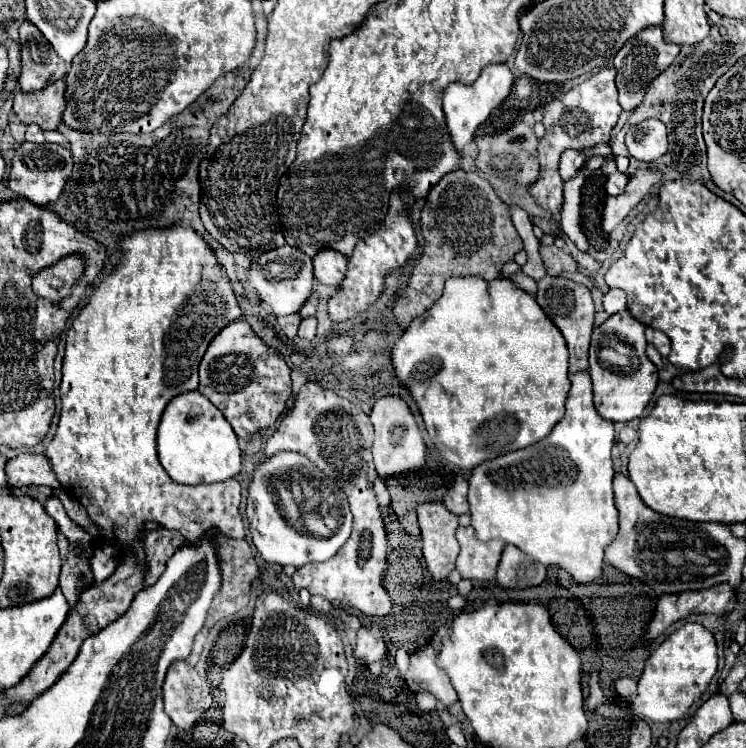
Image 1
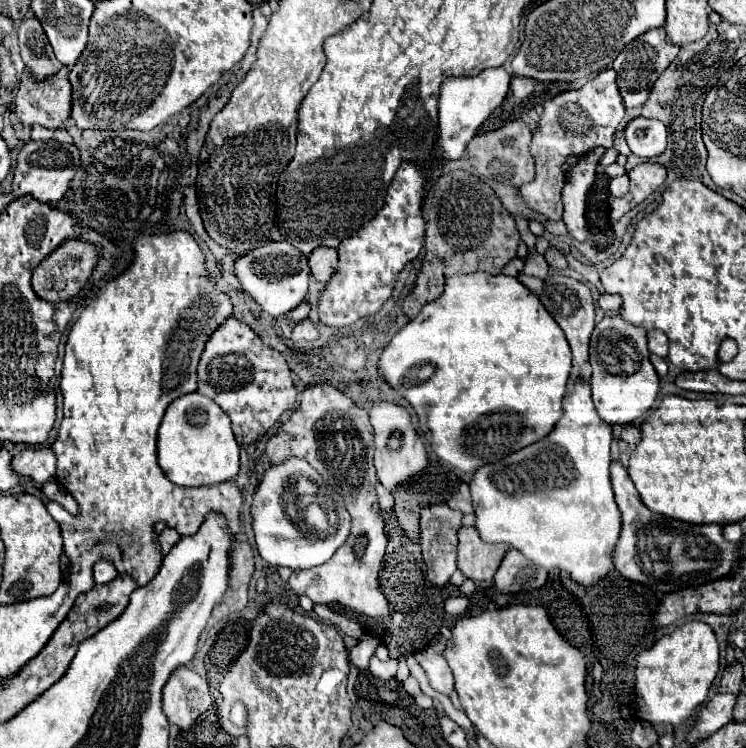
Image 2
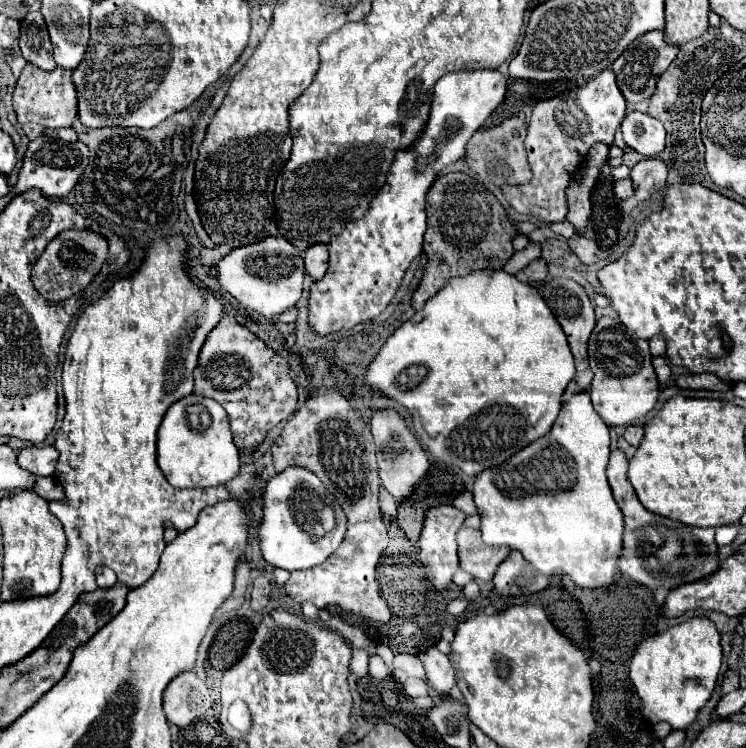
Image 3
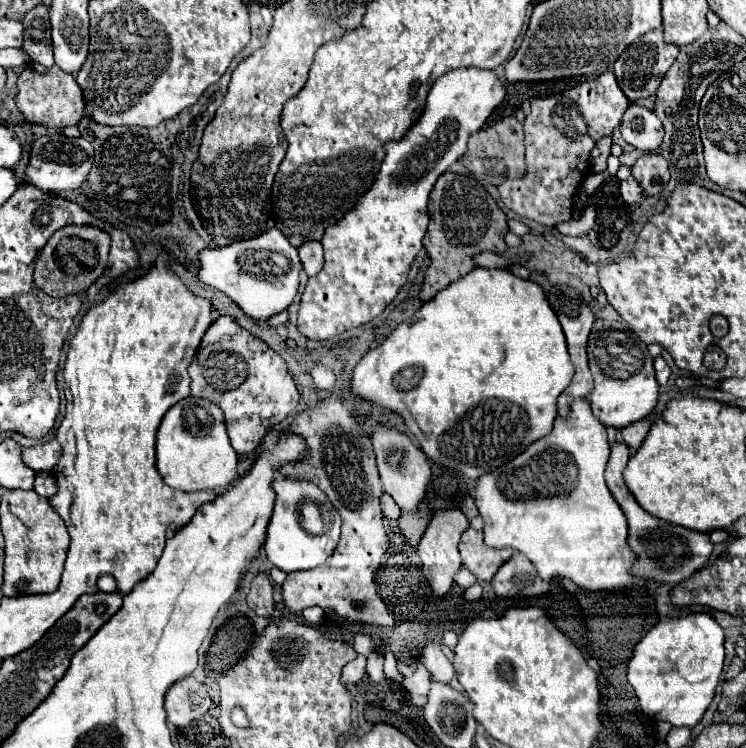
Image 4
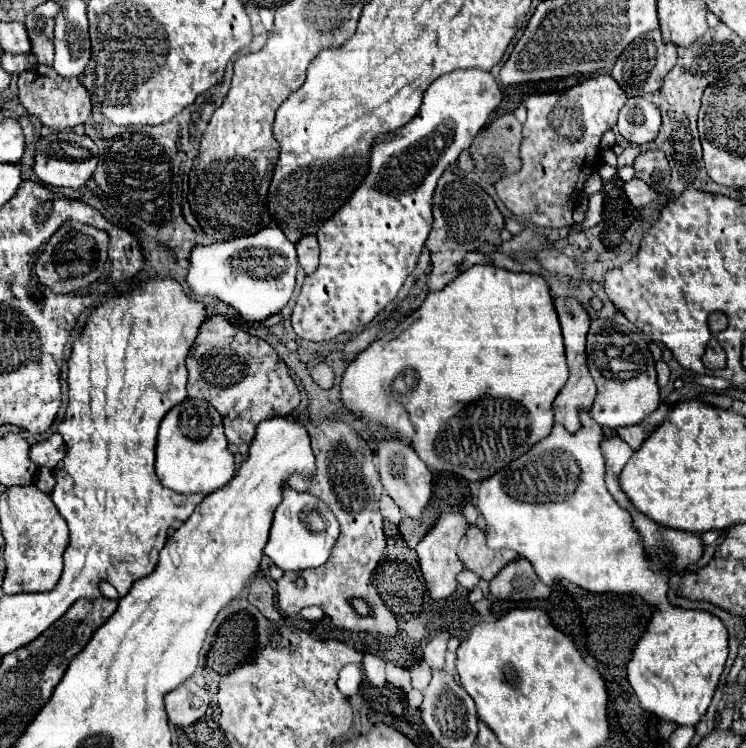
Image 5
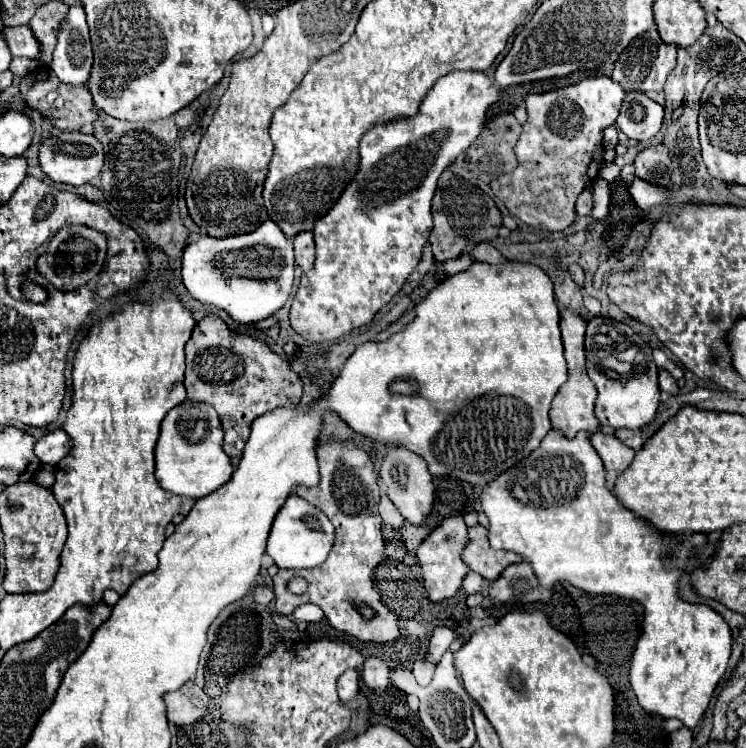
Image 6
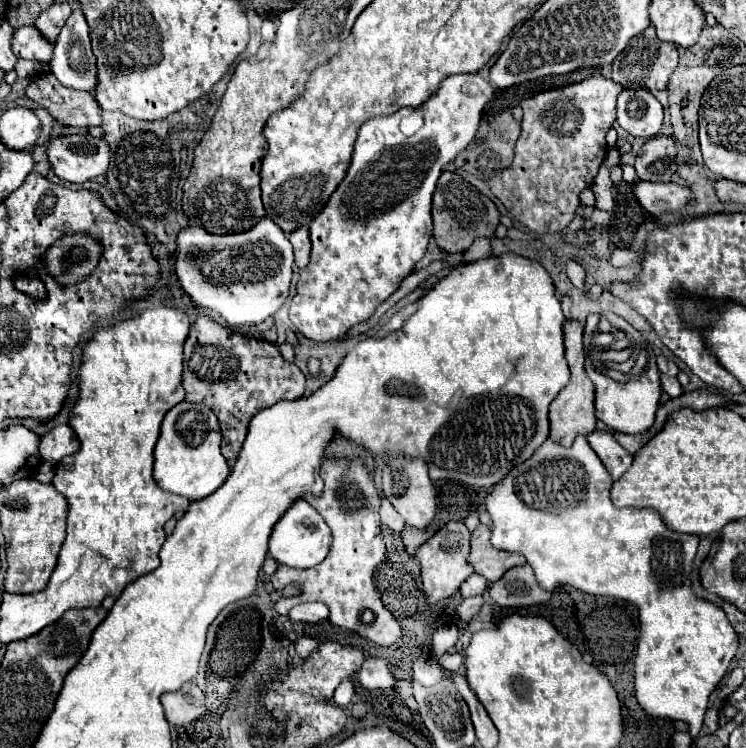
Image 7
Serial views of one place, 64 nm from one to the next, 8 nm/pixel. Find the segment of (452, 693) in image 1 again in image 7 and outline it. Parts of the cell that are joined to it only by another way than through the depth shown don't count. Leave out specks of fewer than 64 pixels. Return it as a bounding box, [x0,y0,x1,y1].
[432,626,458,658]

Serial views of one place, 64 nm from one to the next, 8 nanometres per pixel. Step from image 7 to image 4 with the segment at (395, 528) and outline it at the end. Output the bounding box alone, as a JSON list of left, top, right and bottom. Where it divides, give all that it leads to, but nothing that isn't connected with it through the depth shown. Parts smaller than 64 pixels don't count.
[380,494,400,520]

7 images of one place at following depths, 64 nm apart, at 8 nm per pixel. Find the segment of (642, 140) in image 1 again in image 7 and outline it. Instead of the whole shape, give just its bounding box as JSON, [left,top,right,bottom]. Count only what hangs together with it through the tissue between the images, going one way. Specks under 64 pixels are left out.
[618,90,664,138]

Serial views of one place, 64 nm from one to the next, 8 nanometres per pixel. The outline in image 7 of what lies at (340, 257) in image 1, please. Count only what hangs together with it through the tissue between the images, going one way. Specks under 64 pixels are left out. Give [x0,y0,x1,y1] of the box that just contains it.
[290,228,310,268]

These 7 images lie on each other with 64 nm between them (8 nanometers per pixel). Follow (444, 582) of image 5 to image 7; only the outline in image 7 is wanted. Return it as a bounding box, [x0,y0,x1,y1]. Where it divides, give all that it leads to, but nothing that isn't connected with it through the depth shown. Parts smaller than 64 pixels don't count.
[416,522,474,604]

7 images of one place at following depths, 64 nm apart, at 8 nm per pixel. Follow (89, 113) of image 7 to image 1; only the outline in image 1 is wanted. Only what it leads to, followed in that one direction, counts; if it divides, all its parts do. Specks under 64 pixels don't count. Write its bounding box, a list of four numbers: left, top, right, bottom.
[14,78,66,130]

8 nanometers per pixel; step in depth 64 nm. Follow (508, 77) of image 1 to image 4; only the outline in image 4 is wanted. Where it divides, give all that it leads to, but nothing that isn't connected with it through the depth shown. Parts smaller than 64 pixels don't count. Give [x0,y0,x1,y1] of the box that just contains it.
[298,70,504,340]

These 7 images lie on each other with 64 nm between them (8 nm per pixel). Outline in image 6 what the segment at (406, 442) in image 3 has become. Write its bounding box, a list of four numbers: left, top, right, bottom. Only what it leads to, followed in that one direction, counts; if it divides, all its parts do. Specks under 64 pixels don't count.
[380,448,434,524]

